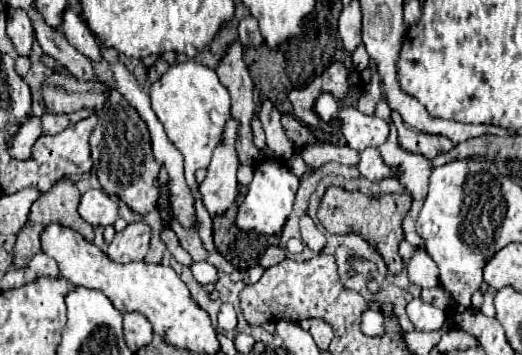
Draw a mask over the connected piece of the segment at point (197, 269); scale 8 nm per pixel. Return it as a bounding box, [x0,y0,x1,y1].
[191,262,219,284]

